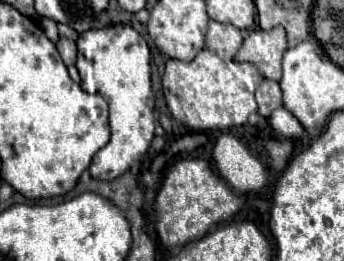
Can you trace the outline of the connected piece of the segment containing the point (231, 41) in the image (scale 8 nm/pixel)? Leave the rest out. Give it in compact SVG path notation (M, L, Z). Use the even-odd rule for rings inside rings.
M209 21L209 31L205 35L205 47L219 55L221 59L233 59L243 43L243 31L233 25L223 25Z

